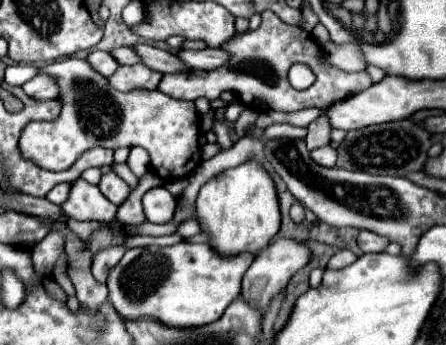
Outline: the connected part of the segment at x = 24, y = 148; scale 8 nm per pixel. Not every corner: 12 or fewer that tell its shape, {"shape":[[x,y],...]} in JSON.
{"shape":[[86,59],[38,69],[62,113],[20,151],[62,171],[92,147],[150,153],[162,179],[200,163],[200,115],[160,91],[110,91]]}

